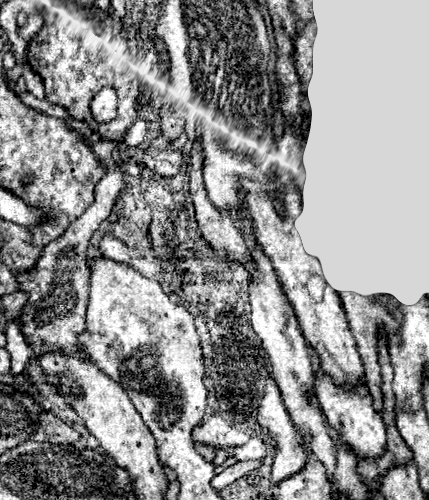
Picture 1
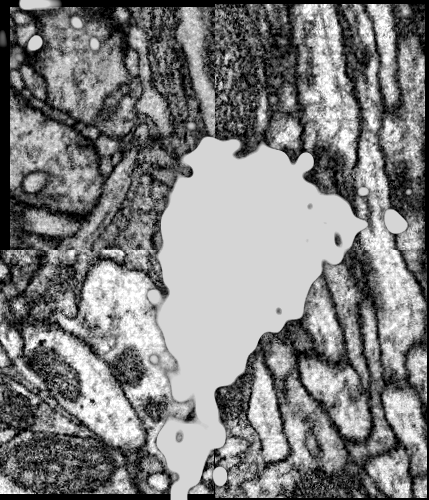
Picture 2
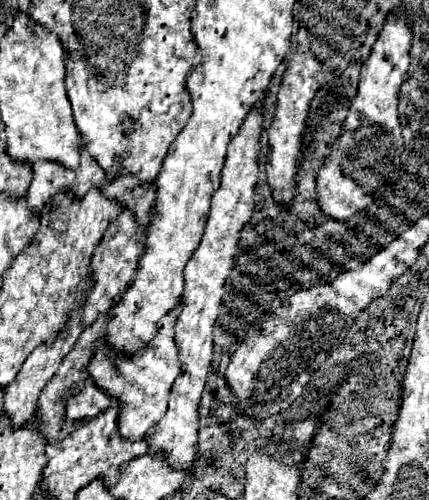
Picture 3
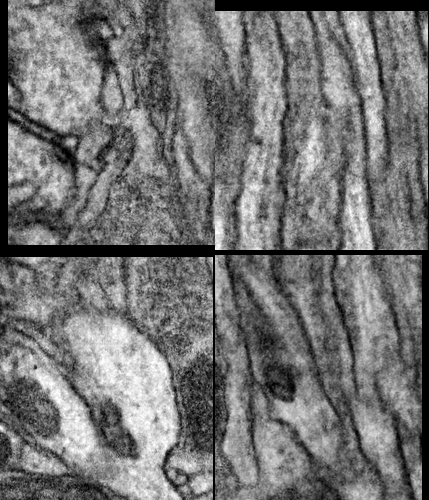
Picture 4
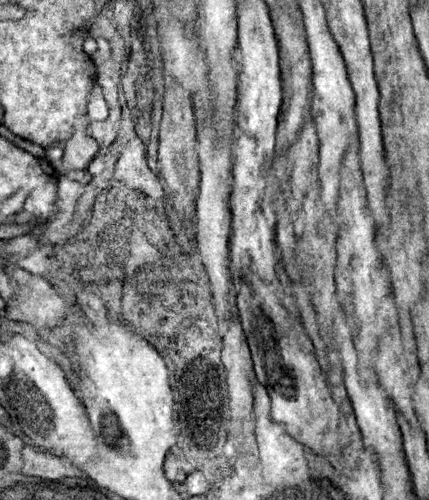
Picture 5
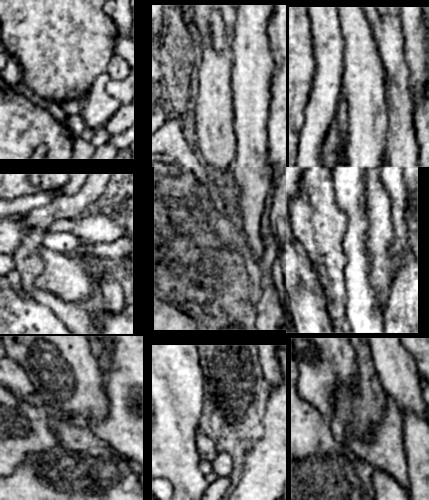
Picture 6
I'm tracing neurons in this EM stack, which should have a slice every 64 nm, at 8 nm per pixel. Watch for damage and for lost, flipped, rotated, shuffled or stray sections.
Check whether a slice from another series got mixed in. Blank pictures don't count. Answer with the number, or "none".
3

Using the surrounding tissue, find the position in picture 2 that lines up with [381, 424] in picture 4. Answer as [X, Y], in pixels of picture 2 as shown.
[406, 392]

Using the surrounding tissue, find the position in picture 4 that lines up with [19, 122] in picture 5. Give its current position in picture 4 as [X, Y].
[34, 108]

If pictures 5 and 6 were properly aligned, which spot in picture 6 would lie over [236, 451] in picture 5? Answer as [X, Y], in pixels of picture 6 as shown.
[267, 432]

